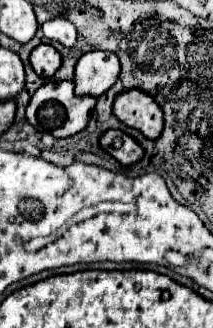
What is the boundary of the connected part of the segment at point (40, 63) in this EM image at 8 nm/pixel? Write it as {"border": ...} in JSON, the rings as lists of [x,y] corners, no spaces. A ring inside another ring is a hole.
{"border":[[[41,44],[31,52],[31,66],[41,78],[51,78],[61,66],[61,54],[51,44]]]}

